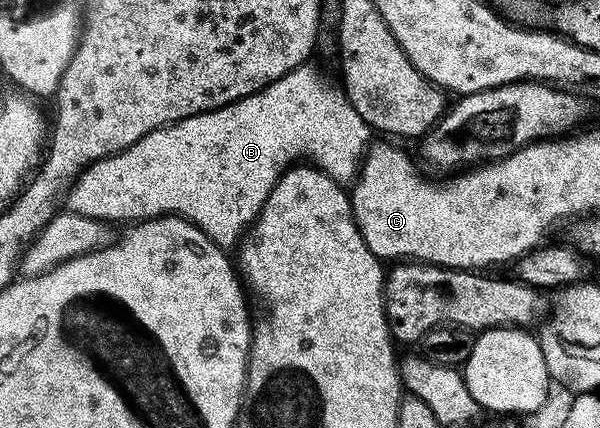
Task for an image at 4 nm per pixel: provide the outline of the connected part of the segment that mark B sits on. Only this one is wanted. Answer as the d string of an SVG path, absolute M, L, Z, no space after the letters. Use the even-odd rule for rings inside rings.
M305 63L299 65L294 71L290 71L282 79L270 83L264 89L259 89L254 95L246 95L242 99L238 99L221 109L199 113L193 117L175 121L173 125L164 125L160 129L155 129L146 135L142 135L142 139L138 139L138 143L126 147L121 153L103 157L101 161L96 161L93 165L87 165L67 190L66 209L72 213L92 217L95 220L105 223L111 223L111 221L135 223L146 221L149 217L167 217L169 215L184 217L190 223L198 226L215 245L228 251L231 250L231 245L236 247L241 244L246 230L260 214L260 208L266 203L270 191L276 186L280 176L289 167L305 161L323 169L329 177L333 177L340 185L345 187L351 186L359 174L364 154L373 140L373 138L371 139L372 136L374 136L373 130L364 122L362 115L358 115L358 111L354 111L354 107L349 103L348 96L344 94L343 88L339 84L331 85L330 82L324 81L323 75L312 66L312 63Z

